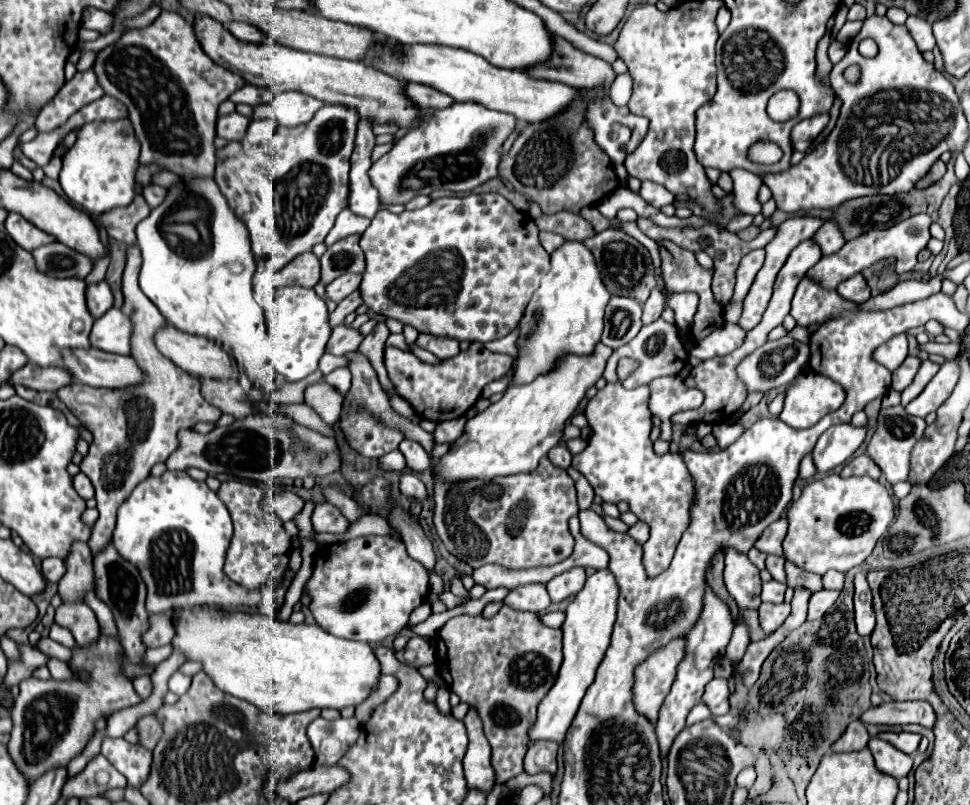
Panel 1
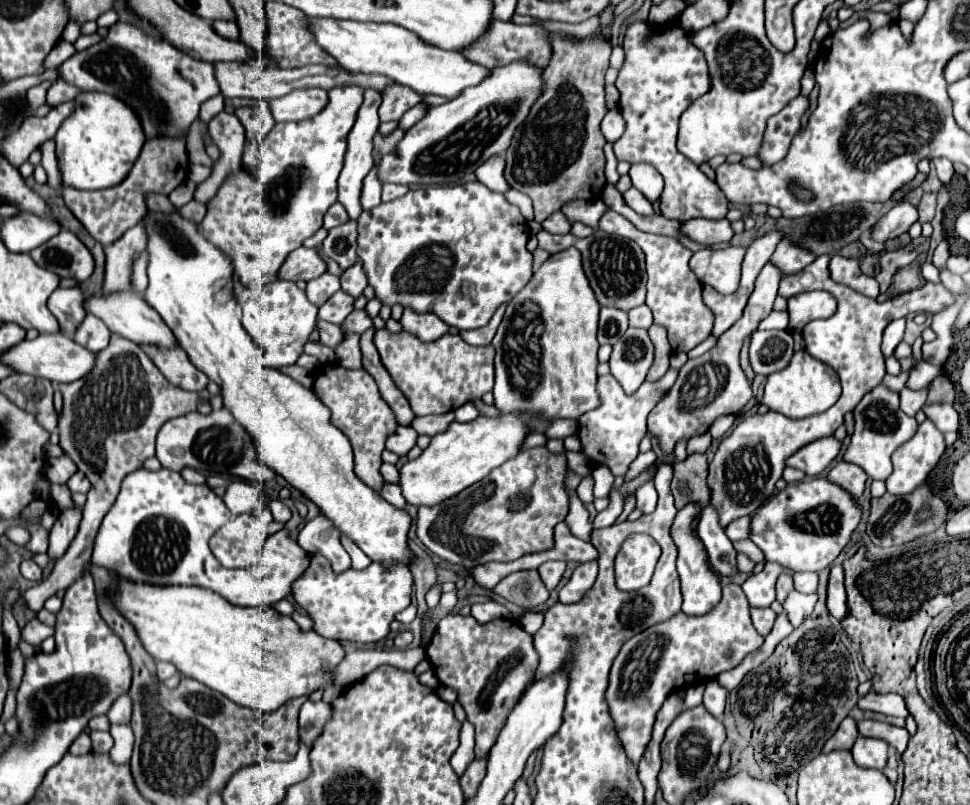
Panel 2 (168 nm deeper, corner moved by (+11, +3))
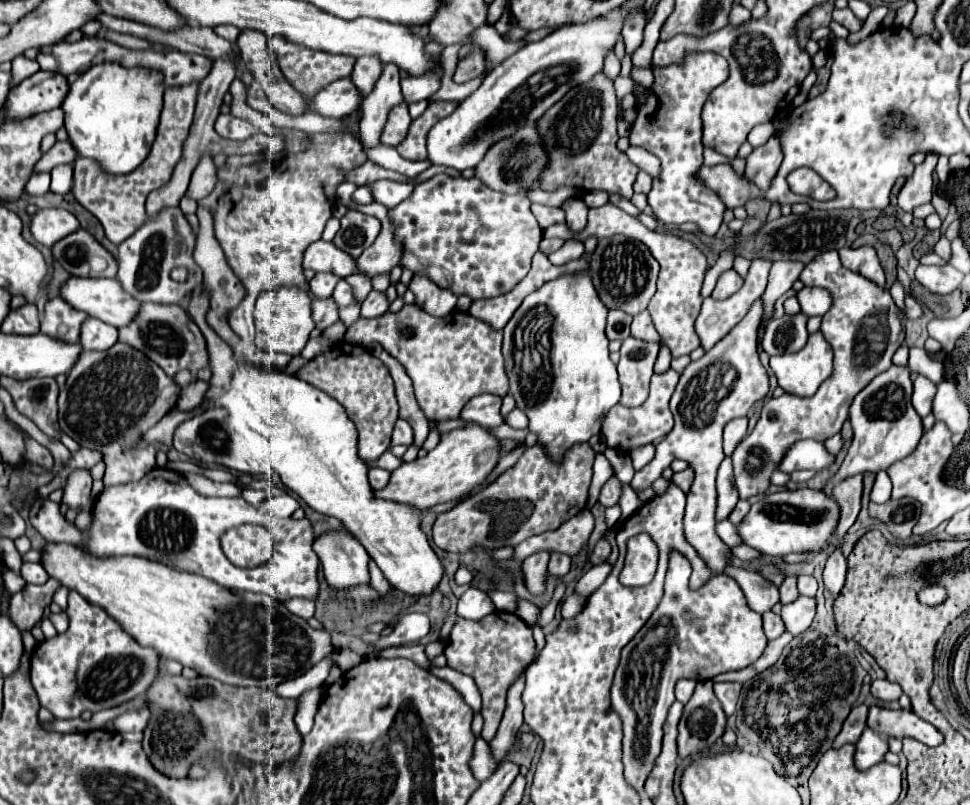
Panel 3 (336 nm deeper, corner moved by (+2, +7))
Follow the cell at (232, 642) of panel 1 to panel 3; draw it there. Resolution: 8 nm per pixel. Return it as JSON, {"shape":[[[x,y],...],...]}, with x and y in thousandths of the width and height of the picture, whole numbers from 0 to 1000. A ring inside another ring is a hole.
{"shape":[[[47,673],[41,688],[41,698],[52,718],[60,720],[70,733],[78,733],[82,740],[93,745],[93,750],[107,755],[109,763],[115,765],[142,800],[157,802],[167,812],[167,817],[184,820],[188,827],[202,832],[206,840],[216,840],[239,852],[280,855],[313,837],[326,822],[336,817],[340,807],[344,807],[336,783],[320,780],[313,768],[301,763],[291,748],[282,748],[282,743],[274,743],[272,738],[235,733],[210,716],[184,711],[171,701],[163,701],[146,691],[101,693],[85,686],[80,678],[56,673]]]}

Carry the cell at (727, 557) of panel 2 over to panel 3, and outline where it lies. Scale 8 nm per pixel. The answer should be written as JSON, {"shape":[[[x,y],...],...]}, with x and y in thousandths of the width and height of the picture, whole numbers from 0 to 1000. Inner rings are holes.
{"shape":[[[753,569],[744,571],[738,601],[740,601],[740,631],[738,631],[738,646],[740,646],[740,643],[751,643],[753,634],[757,634],[761,624],[761,609],[757,604],[757,584]]]}

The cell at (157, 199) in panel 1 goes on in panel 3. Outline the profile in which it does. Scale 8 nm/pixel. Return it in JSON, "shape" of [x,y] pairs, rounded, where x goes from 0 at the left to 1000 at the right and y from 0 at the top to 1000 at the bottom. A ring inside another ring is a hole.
{"shape":[[[167,258],[159,271],[142,283],[132,298],[122,306],[122,350],[126,358],[146,375],[163,375],[163,378],[186,378],[190,375],[200,358],[208,353],[208,335],[200,325],[198,313],[202,303],[202,291],[198,288],[190,263],[186,258]],[[179,333],[192,333],[196,345],[192,350],[177,348],[175,338]]]}

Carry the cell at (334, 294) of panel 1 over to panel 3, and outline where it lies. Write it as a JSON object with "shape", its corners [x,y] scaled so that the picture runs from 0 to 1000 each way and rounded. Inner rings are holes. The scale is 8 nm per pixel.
{"shape":[[[328,338],[322,348],[320,348],[320,360],[326,365],[326,370],[336,370],[342,368],[342,360],[346,355],[351,345],[340,340],[340,338]]]}

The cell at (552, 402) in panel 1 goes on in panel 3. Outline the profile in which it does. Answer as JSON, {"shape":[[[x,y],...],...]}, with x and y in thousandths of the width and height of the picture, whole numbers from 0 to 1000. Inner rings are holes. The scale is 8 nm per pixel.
{"shape":[[[482,524],[480,532],[456,539],[454,552],[447,559],[443,559],[437,569],[429,569],[427,574],[410,579],[404,586],[400,604],[388,609],[386,616],[410,626],[421,626],[433,636],[439,636],[449,626],[476,619],[487,606],[497,601],[511,579],[513,566],[515,566],[515,549],[507,539],[503,539],[501,532]]]}

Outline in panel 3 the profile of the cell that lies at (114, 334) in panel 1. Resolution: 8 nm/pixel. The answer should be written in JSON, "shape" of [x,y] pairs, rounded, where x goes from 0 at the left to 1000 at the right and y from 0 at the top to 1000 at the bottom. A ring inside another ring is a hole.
{"shape":[[[89,395],[82,410],[82,427],[87,435],[111,435],[122,422],[122,410],[99,395]]]}

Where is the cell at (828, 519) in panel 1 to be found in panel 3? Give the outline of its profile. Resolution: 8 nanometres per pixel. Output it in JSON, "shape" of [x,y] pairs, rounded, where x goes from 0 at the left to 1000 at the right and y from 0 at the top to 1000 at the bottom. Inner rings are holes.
{"shape":[[[808,609],[792,614],[777,624],[767,646],[759,653],[763,671],[786,688],[810,691],[814,686],[845,686],[864,651],[864,629],[856,616],[847,616],[847,609]]]}

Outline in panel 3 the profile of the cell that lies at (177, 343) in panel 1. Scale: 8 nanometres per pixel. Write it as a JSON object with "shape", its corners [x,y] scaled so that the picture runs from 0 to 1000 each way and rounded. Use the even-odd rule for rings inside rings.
{"shape":[[[72,343],[64,355],[62,355],[62,368],[78,385],[89,388],[95,395],[101,395],[113,405],[130,405],[134,402],[134,398],[142,390],[144,375],[140,370],[136,370],[134,365],[130,365],[124,355],[124,350],[120,345],[111,348],[111,345],[80,345],[80,343]]]}

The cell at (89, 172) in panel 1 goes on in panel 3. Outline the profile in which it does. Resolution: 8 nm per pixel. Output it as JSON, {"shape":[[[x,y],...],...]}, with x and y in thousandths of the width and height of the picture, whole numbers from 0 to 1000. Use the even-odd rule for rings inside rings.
{"shape":[[[103,77],[89,87],[64,127],[66,157],[80,194],[97,196],[113,216],[132,216],[146,204],[161,171],[167,139],[165,87],[130,84],[124,77]]]}

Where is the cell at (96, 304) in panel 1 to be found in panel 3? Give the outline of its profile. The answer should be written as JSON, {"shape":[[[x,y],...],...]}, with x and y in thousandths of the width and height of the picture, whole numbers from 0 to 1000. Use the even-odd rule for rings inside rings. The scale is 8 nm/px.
{"shape":[[[54,370],[47,375],[45,395],[41,402],[41,412],[60,420],[64,425],[80,425],[82,405],[91,393],[82,385],[76,385],[72,378],[68,378],[64,370]]]}

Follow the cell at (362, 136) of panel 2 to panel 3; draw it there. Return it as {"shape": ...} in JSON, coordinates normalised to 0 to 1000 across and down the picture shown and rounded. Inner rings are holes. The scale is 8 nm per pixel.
{"shape":[[[398,80],[394,94],[386,104],[386,112],[375,122],[371,169],[375,181],[384,184],[392,179],[392,164],[398,154],[398,142],[404,132],[414,127],[412,114],[412,84],[408,80]]]}

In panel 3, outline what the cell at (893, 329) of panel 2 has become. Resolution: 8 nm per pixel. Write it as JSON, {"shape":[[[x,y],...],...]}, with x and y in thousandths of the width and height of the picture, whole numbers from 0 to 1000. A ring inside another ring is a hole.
{"shape":[[[922,348],[922,353],[918,355],[918,365],[920,365],[924,380],[926,380],[928,385],[932,385],[932,368],[934,368],[934,363],[932,363],[932,355],[930,355],[928,348]]]}

